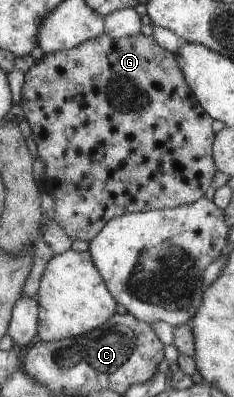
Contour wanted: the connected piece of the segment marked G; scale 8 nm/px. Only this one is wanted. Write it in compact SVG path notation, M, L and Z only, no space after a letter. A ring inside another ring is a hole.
M141 32L122 38L112 38L102 33L95 38L83 40L80 44L61 50L43 54L24 73L24 82L20 91L20 107L23 117L30 125L31 137L35 142L37 156L44 163L45 177L49 183L48 195L53 198L53 219L63 229L71 241L91 241L100 229L112 219L127 212L146 212L163 208L174 208L183 204L193 203L207 195L207 187L211 177L215 175L215 166L211 161L211 141L215 139L211 129L209 115L200 107L193 96L192 87L185 81L176 58L171 52L159 47L152 36L143 36Z

